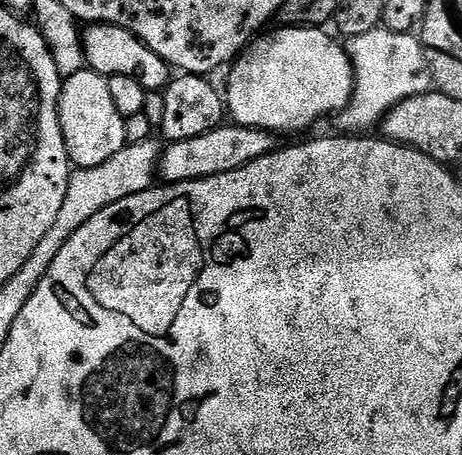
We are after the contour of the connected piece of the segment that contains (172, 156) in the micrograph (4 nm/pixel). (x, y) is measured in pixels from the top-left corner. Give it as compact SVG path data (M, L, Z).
M224 124L201 136L193 136L193 140L170 143L162 151L157 174L167 184L221 176L225 172L233 172L253 160L261 160L261 156L271 154L276 148L276 135L267 130Z

